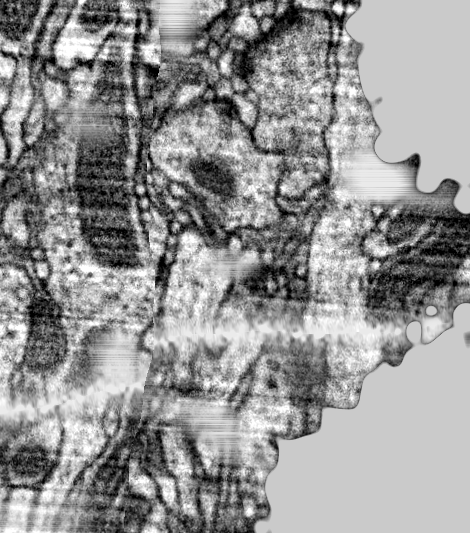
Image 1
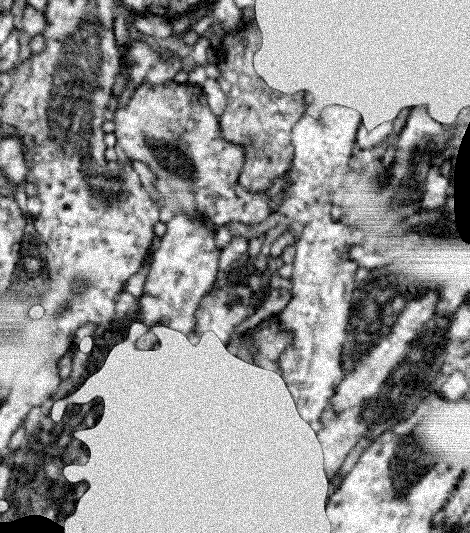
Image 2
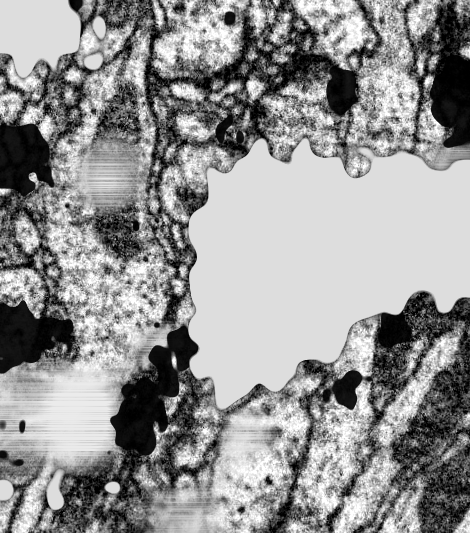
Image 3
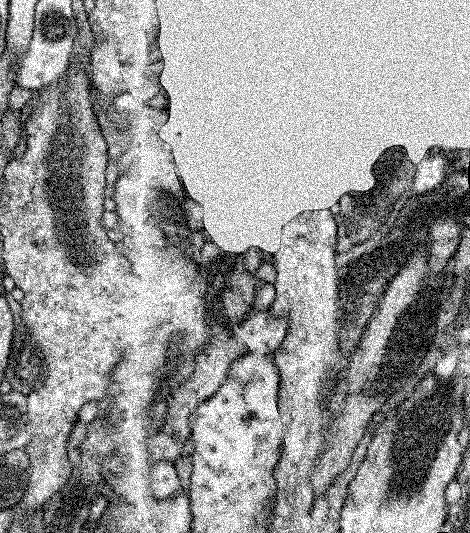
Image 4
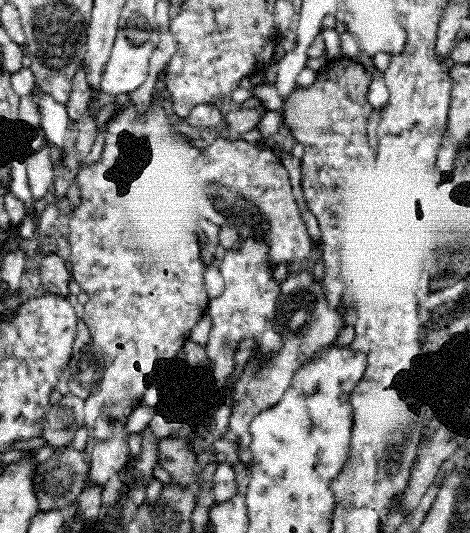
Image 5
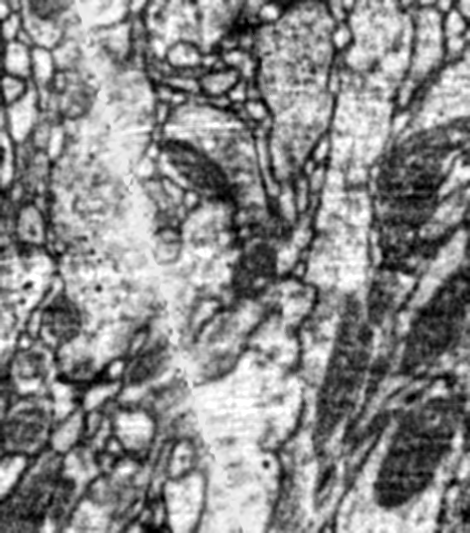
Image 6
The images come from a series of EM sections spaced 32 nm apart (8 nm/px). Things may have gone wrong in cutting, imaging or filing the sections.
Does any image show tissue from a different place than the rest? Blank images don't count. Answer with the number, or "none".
none

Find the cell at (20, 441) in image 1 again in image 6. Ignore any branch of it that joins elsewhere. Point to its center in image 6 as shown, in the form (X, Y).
(30, 423)

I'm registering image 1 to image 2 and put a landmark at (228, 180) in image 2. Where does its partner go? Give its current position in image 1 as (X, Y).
(267, 192)

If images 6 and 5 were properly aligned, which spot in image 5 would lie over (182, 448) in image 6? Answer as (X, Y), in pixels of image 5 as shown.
(223, 470)

